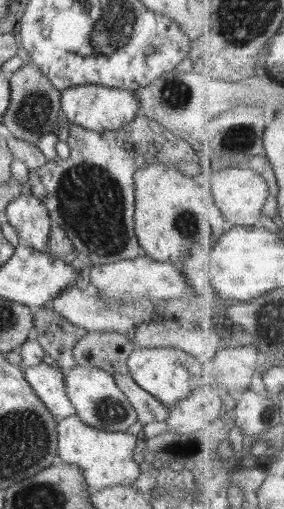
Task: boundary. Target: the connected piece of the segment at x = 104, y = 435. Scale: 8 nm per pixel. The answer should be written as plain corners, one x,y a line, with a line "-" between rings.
76,415
62,418
57,422
58,449
57,459
67,464
75,464
83,470
85,482
90,491
130,486
137,480
141,470
139,464
133,460
135,448
141,446
138,437
123,432
105,432
93,426
87,426

